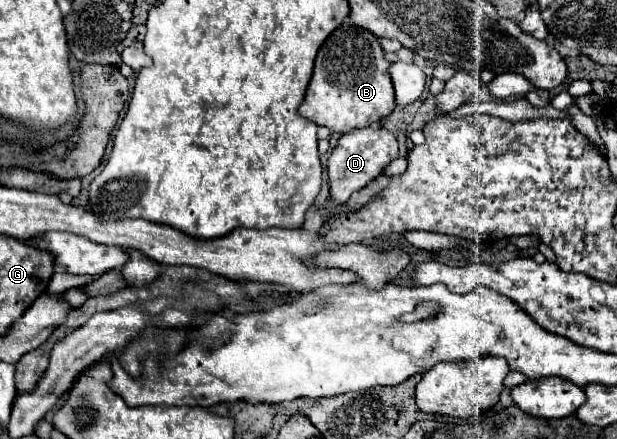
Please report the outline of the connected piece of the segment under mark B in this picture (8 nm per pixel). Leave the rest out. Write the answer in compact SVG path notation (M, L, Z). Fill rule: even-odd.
M341 24L329 34L315 58L313 78L309 82L299 114L327 126L339 134L355 128L365 128L371 122L383 120L395 108L393 84L389 76L389 62L383 56L379 38L355 24Z

